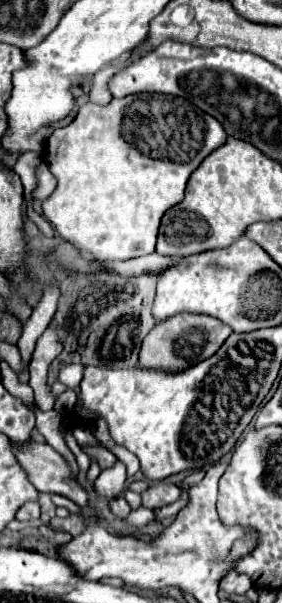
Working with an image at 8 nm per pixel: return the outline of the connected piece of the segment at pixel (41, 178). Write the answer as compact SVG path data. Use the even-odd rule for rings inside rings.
M40 163L36 167L36 181L38 183L36 183L36 189L32 191L32 197L44 201L56 187L56 179L54 179L54 175L48 171L48 167L44 163Z

